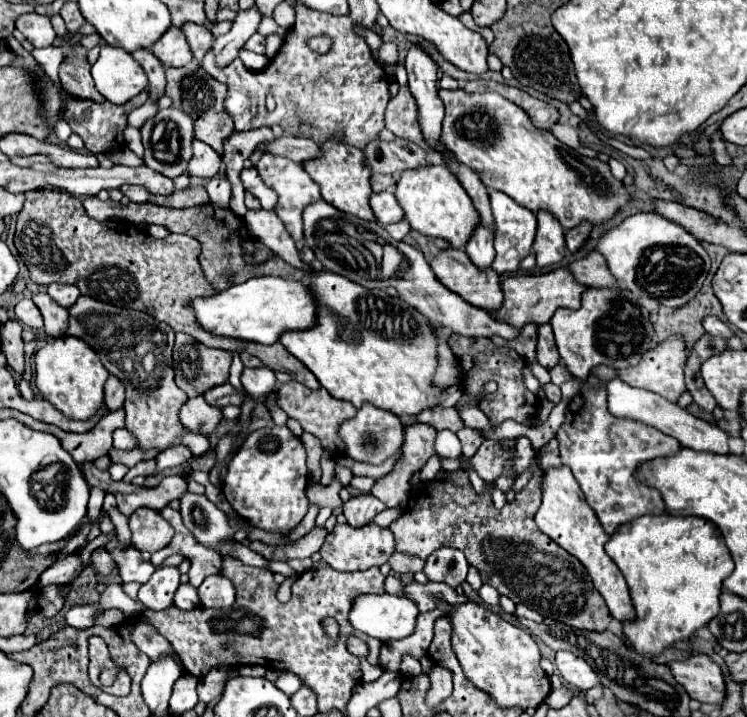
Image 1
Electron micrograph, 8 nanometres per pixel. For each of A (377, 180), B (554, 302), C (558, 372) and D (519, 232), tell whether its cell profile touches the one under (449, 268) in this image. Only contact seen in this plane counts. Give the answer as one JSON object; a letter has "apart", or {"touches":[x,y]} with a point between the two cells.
{"A":"apart","B":{"touches":[502,294]},"C":"apart","D":{"touches":[495,271]}}

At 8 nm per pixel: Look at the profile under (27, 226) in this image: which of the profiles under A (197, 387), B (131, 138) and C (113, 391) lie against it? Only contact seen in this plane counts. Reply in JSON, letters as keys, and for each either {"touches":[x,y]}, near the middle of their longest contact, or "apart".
{"A":{"touches":[204,343]},"B":"apart","C":"apart"}

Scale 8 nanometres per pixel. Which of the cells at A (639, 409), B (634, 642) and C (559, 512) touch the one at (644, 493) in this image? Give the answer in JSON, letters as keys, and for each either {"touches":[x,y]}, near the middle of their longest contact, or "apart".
{"A":{"touches":[638,420]},"B":{"touches":[638,517]},"C":{"touches":[586,499]}}

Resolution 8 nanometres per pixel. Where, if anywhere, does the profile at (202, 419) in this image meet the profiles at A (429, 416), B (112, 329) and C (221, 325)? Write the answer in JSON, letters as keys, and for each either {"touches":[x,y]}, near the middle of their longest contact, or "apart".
{"A":"apart","B":{"touches":[179,415]},"C":"apart"}

